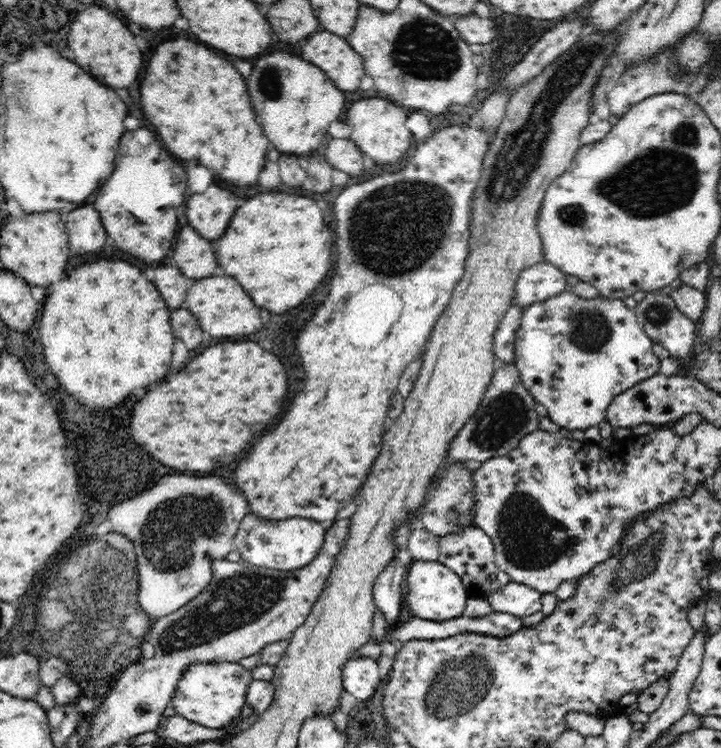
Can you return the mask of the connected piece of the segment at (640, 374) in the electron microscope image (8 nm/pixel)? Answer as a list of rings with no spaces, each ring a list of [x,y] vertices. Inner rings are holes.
[[[564,290],[523,309],[515,334],[513,359],[519,381],[533,399],[546,408],[550,420],[559,429],[584,432],[604,422],[608,406],[616,396],[661,374],[661,360],[654,353],[654,344],[638,321],[635,309],[630,309],[623,299],[602,296],[585,299]]]

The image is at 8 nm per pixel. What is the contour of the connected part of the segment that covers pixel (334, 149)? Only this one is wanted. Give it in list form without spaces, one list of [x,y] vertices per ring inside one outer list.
[[[329,136],[329,141],[324,150],[329,164],[338,170],[348,172],[348,174],[360,174],[364,170],[362,164],[362,151],[360,147],[348,138],[334,138]]]

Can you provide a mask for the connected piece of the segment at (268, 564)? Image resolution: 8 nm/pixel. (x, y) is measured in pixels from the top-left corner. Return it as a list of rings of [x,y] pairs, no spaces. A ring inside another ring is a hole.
[[[250,512],[240,522],[238,534],[234,538],[234,549],[241,554],[242,562],[264,568],[292,571],[313,560],[322,546],[324,535],[325,529],[319,521],[302,517],[264,519]]]

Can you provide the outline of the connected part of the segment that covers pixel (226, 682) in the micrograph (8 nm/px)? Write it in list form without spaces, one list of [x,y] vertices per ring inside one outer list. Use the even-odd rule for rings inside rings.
[[[193,662],[189,664],[176,683],[169,704],[176,715],[207,728],[232,726],[245,703],[246,689],[252,682],[253,673],[238,662]]]

